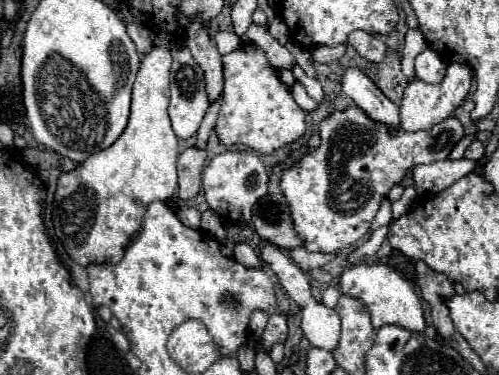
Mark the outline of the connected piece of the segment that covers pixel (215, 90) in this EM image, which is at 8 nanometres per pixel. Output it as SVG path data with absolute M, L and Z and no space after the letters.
M193 18L187 32L185 32L185 44L191 50L195 62L201 66L205 76L205 90L209 94L209 102L217 102L223 92L223 66L221 66L221 54L211 44L207 28L201 26L201 18Z

